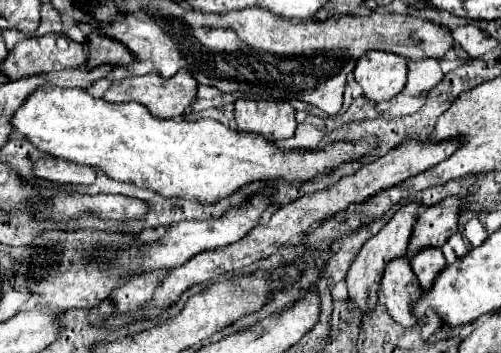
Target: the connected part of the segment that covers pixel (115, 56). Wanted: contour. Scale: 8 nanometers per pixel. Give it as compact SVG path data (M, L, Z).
M90 34L88 38L88 46L90 46L90 56L86 62L86 68L98 68L100 64L116 64L116 66L128 66L130 62L134 62L136 58L132 56L132 52L122 44L116 42L104 34Z

